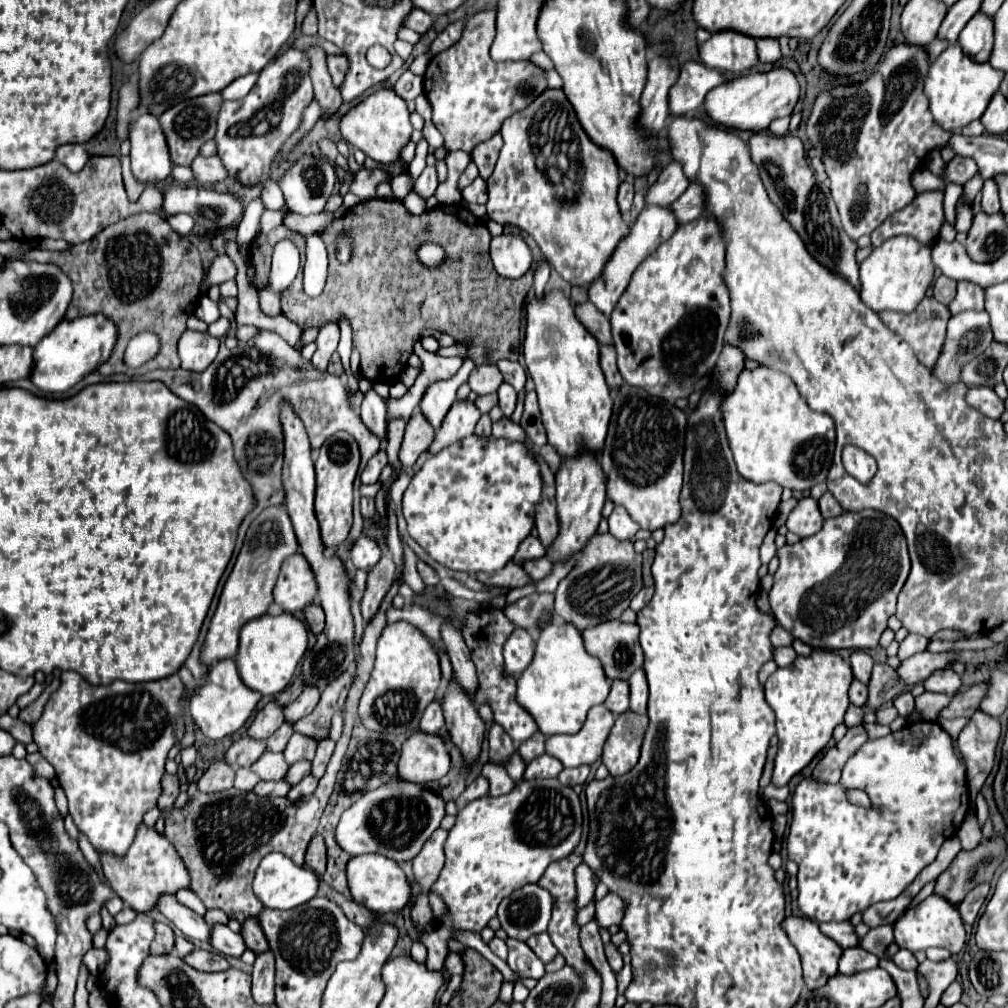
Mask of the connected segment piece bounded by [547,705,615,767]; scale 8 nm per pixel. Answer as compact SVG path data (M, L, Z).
M597 705L589 711L589 717L579 733L547 737L547 753L557 757L563 767L593 765L603 753L609 729L613 729L613 721L615 715L609 713L605 705Z

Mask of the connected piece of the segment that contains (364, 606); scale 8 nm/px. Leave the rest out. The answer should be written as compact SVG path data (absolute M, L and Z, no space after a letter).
M381 557L381 561L371 569L367 577L367 589L361 601L361 615L365 623L369 623L369 619L377 615L385 593L393 585L393 579L395 579L395 565L391 557Z

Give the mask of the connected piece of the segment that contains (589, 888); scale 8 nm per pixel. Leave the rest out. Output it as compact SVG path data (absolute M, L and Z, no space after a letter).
M581 863L575 869L575 883L577 883L577 907L585 907L595 893L595 879L593 879L593 871Z

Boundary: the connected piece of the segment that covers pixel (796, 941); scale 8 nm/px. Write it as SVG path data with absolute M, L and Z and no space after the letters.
M787 917L781 927L785 929L791 945L799 951L803 963L803 979L809 989L823 987L827 977L837 973L837 959L843 949L825 937L817 923L807 917Z

